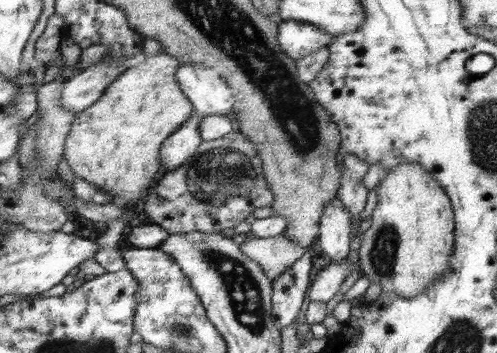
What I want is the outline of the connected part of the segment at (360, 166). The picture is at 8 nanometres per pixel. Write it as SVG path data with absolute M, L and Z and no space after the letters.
M345 153L342 163L344 171L341 173L340 187L337 189L337 197L348 208L353 229L359 227L360 212L366 205L366 195L369 189L362 185L362 180L368 172L369 166L357 155Z

